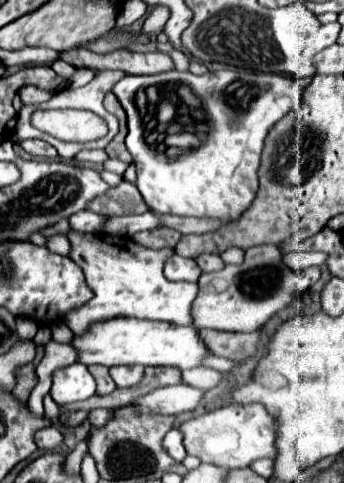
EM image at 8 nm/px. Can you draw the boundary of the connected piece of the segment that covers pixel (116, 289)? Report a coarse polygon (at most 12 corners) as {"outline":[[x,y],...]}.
{"outline":[[70,229],[68,257],[94,297],[64,313],[88,325],[192,323],[196,283],[162,269],[174,249]]}

